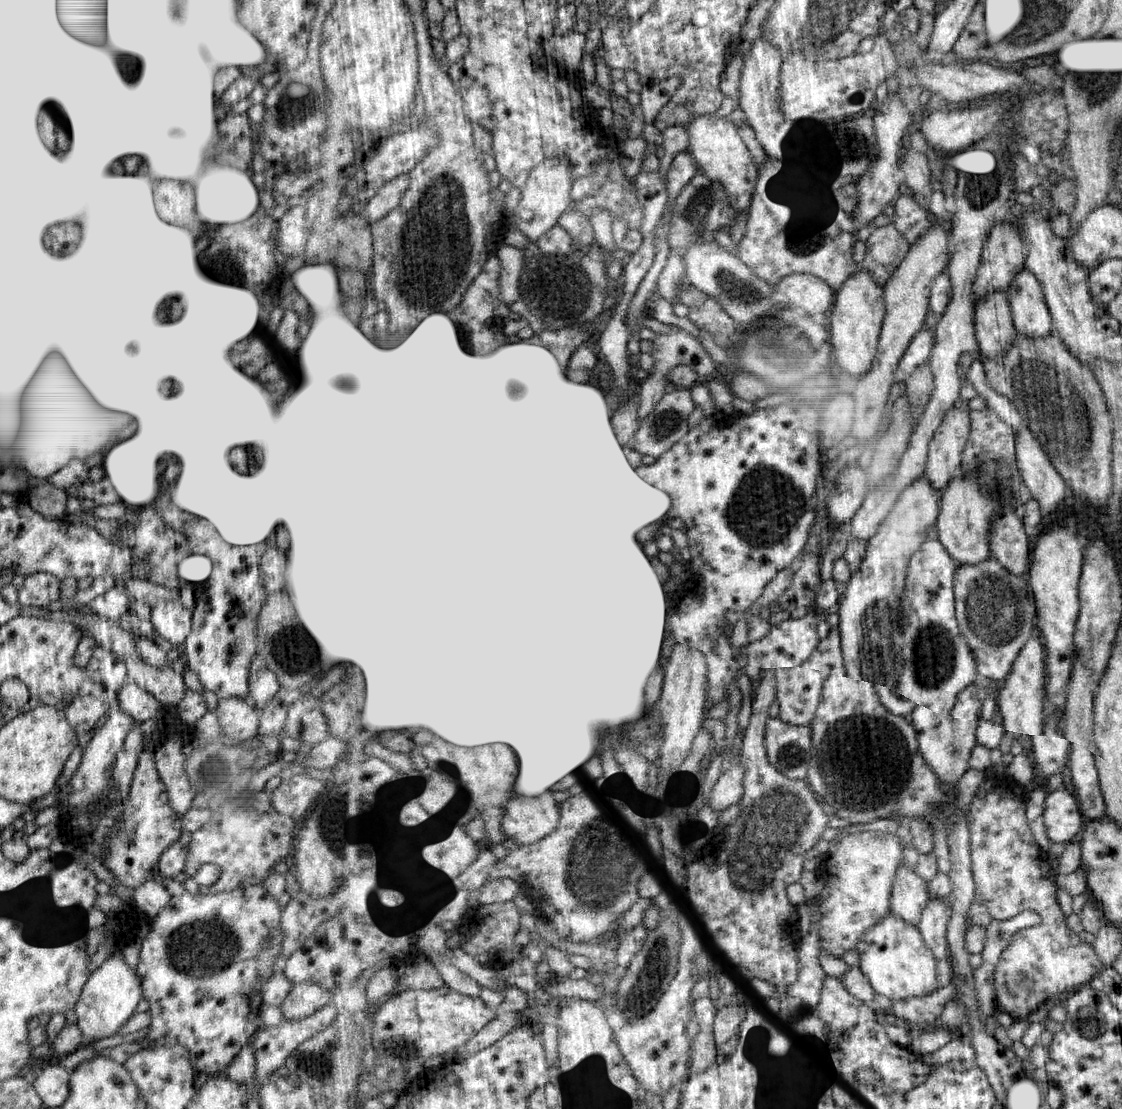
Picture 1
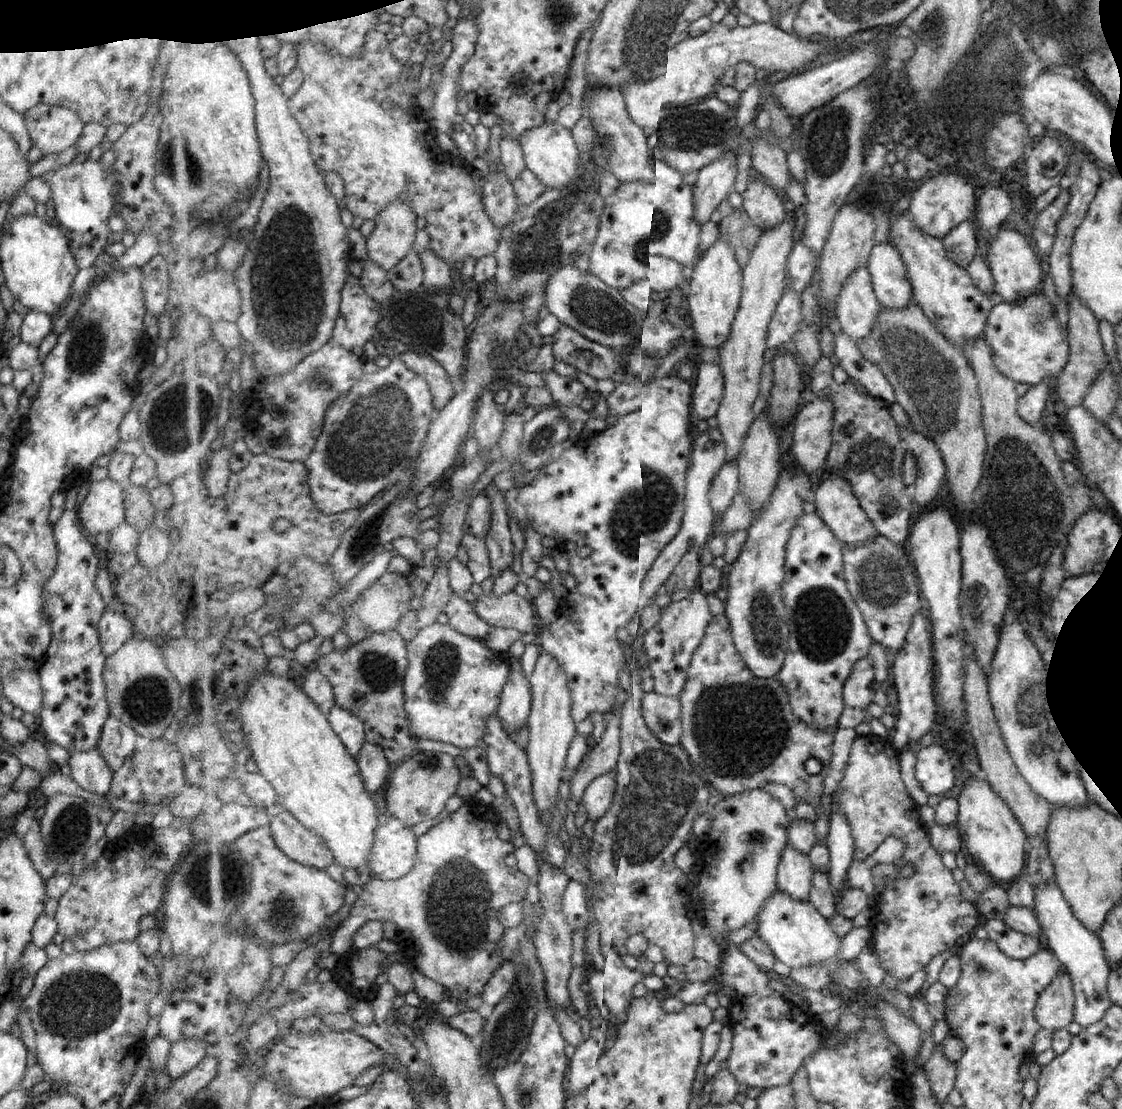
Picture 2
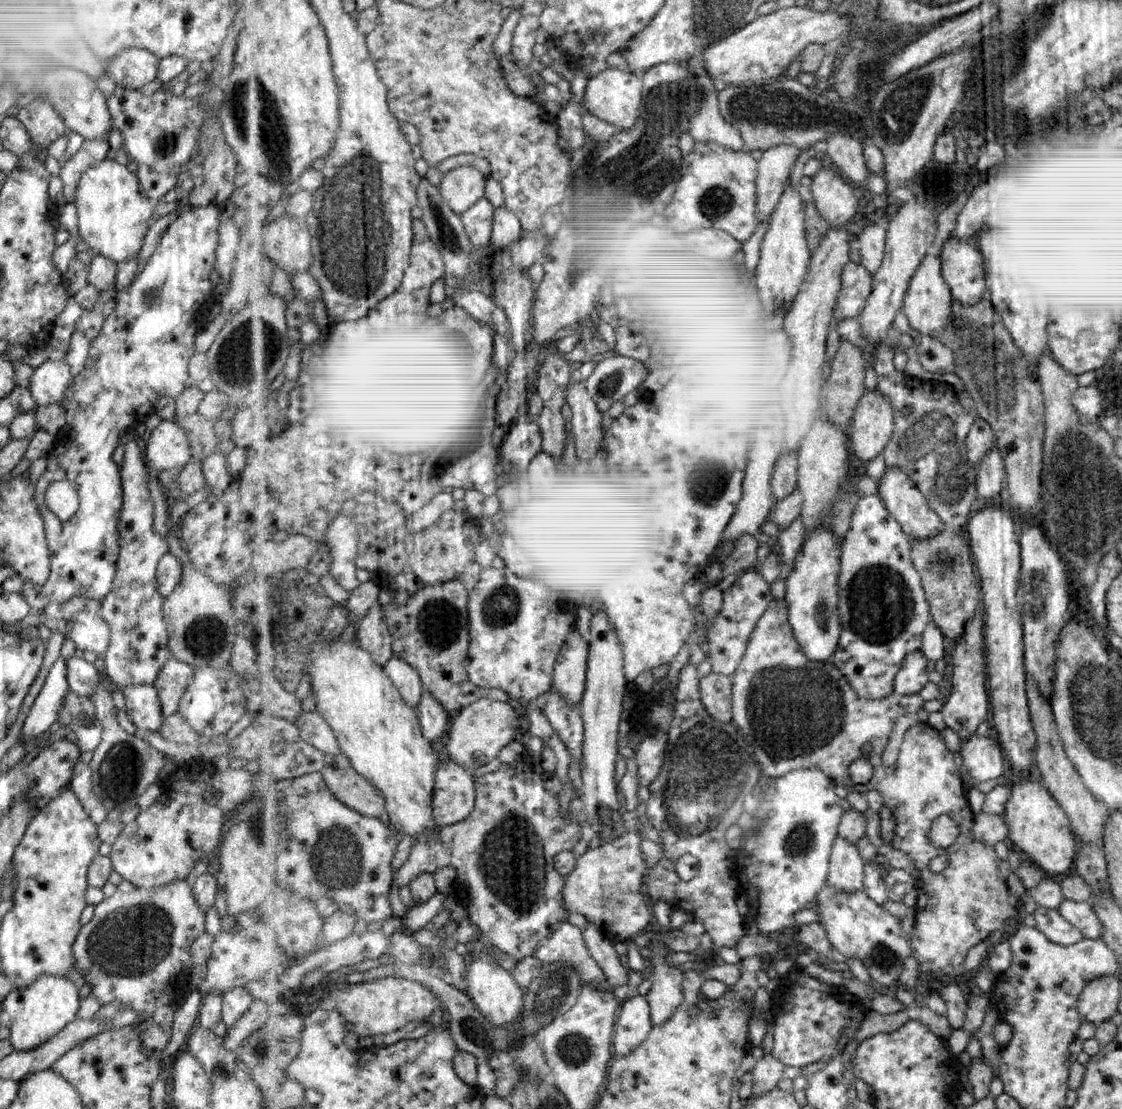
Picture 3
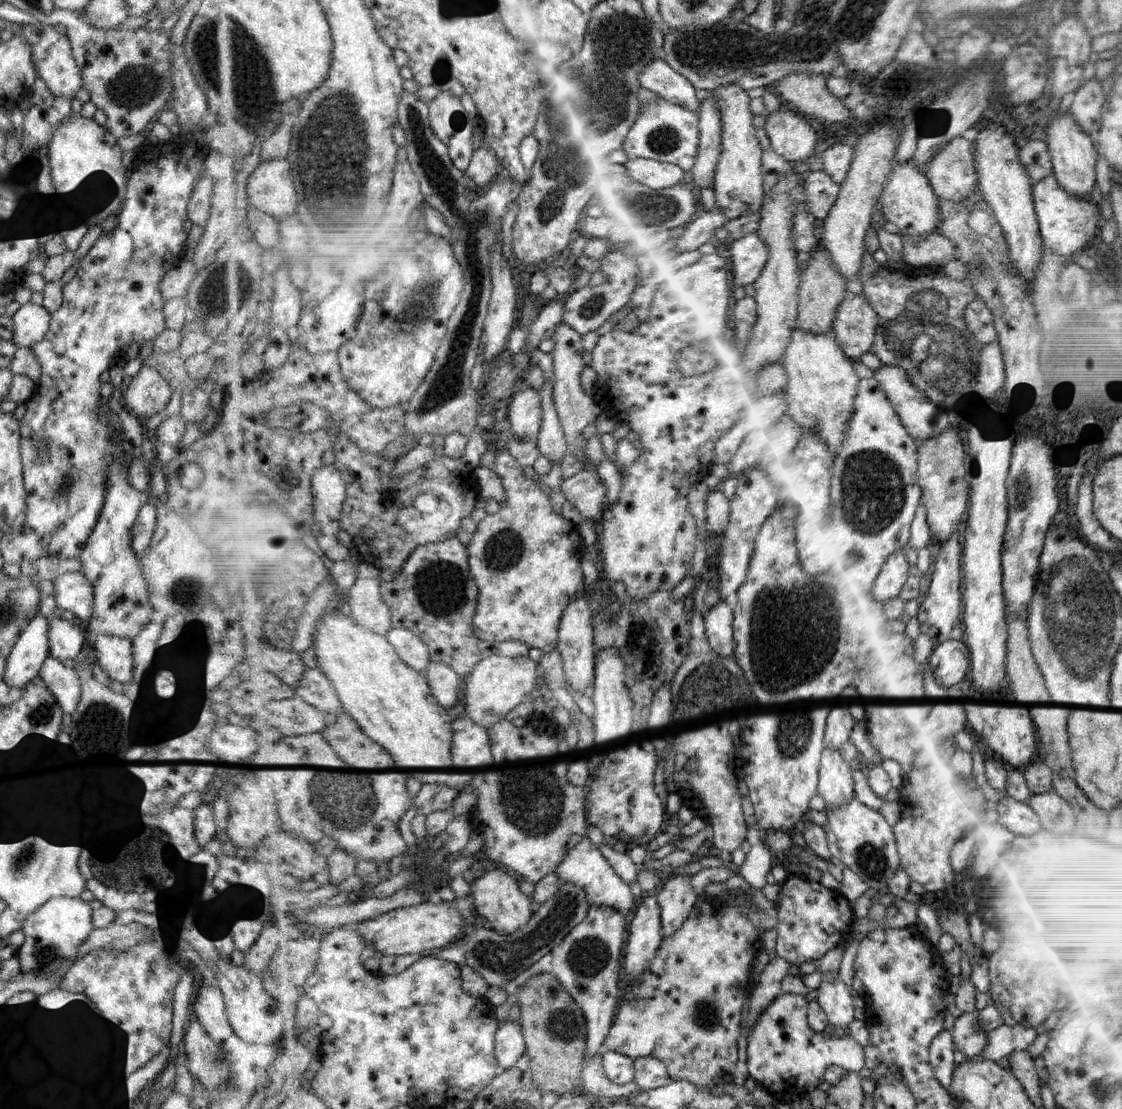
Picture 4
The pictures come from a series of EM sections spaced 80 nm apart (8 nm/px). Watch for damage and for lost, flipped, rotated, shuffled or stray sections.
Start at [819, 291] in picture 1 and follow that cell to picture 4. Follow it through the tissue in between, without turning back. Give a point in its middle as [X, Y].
[658, 175]

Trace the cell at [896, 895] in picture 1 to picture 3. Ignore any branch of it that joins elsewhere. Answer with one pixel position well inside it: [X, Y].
[848, 866]

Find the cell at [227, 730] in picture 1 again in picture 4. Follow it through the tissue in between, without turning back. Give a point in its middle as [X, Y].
[113, 654]

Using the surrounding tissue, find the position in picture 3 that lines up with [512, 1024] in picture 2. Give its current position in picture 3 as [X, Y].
[561, 973]

